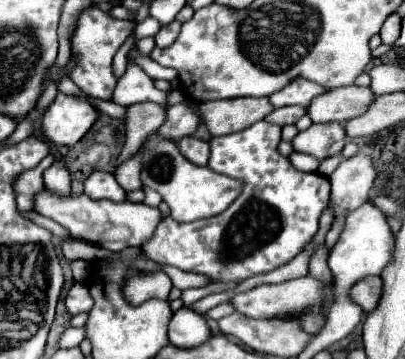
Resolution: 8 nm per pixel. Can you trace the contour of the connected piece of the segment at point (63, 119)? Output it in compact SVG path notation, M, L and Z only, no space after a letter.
M60 92L44 112L42 136L56 146L74 146L96 118L98 112L86 100Z

